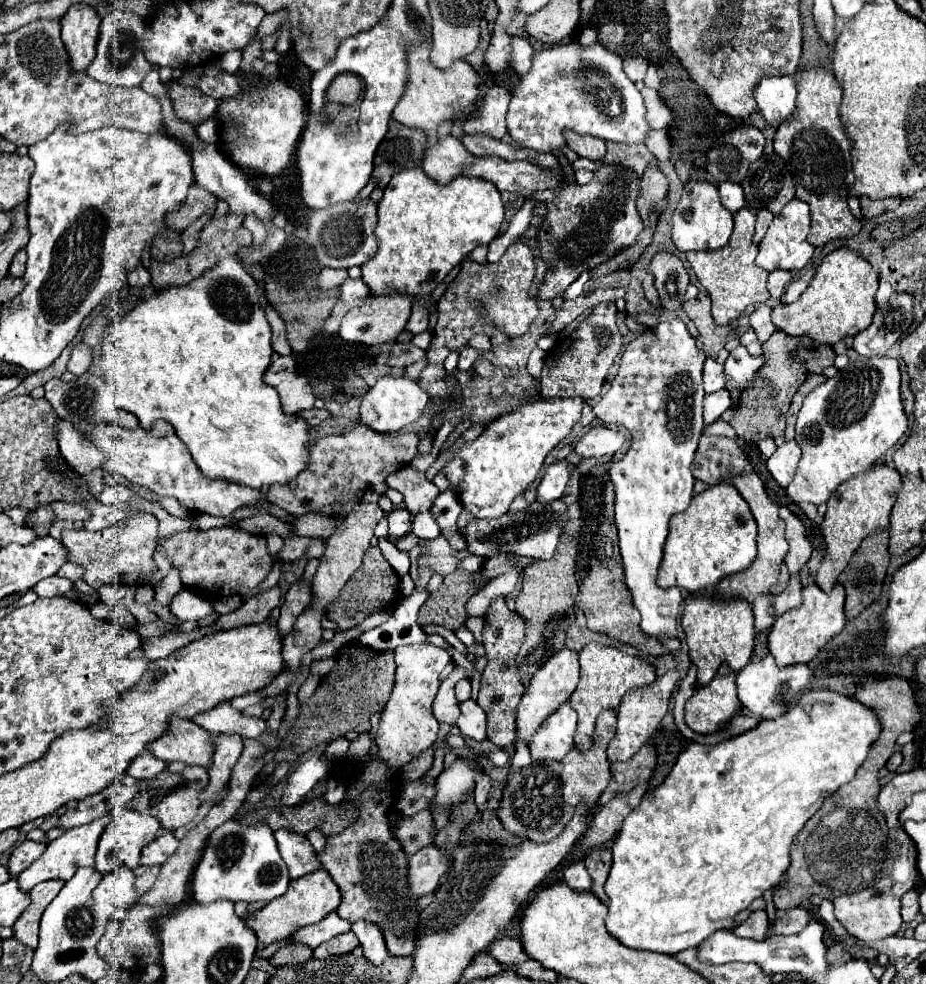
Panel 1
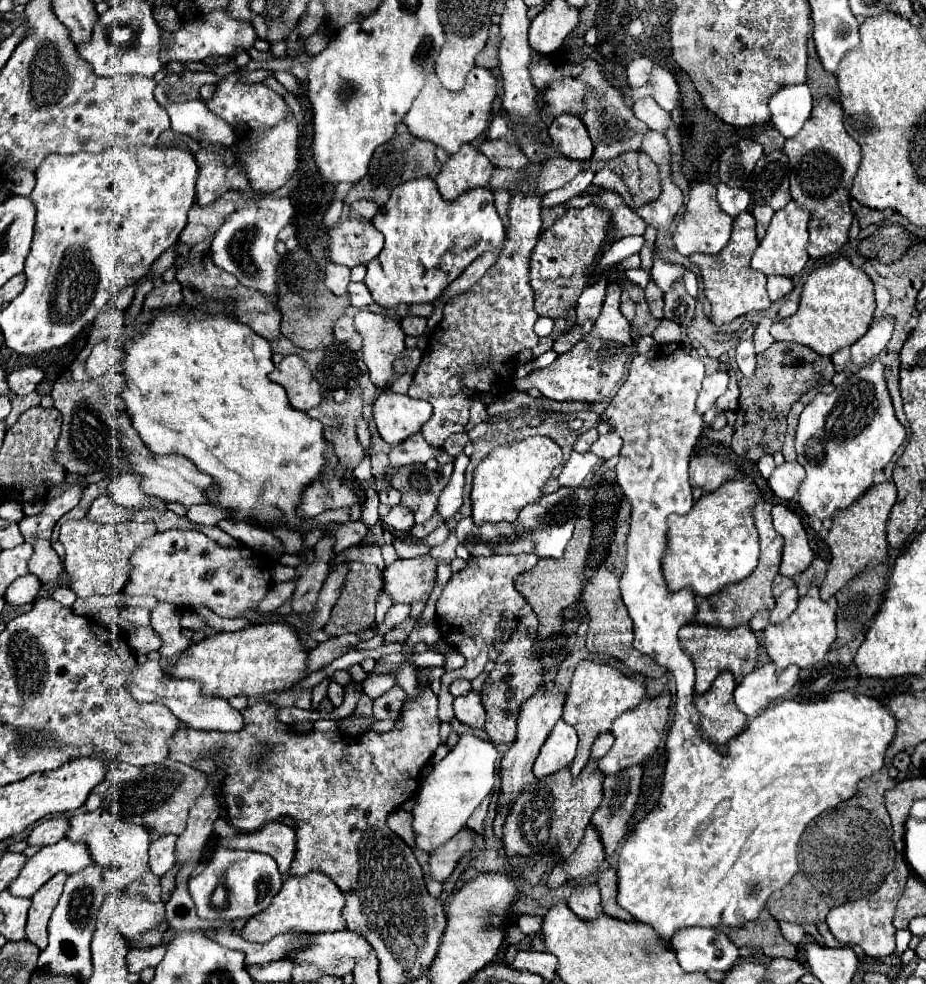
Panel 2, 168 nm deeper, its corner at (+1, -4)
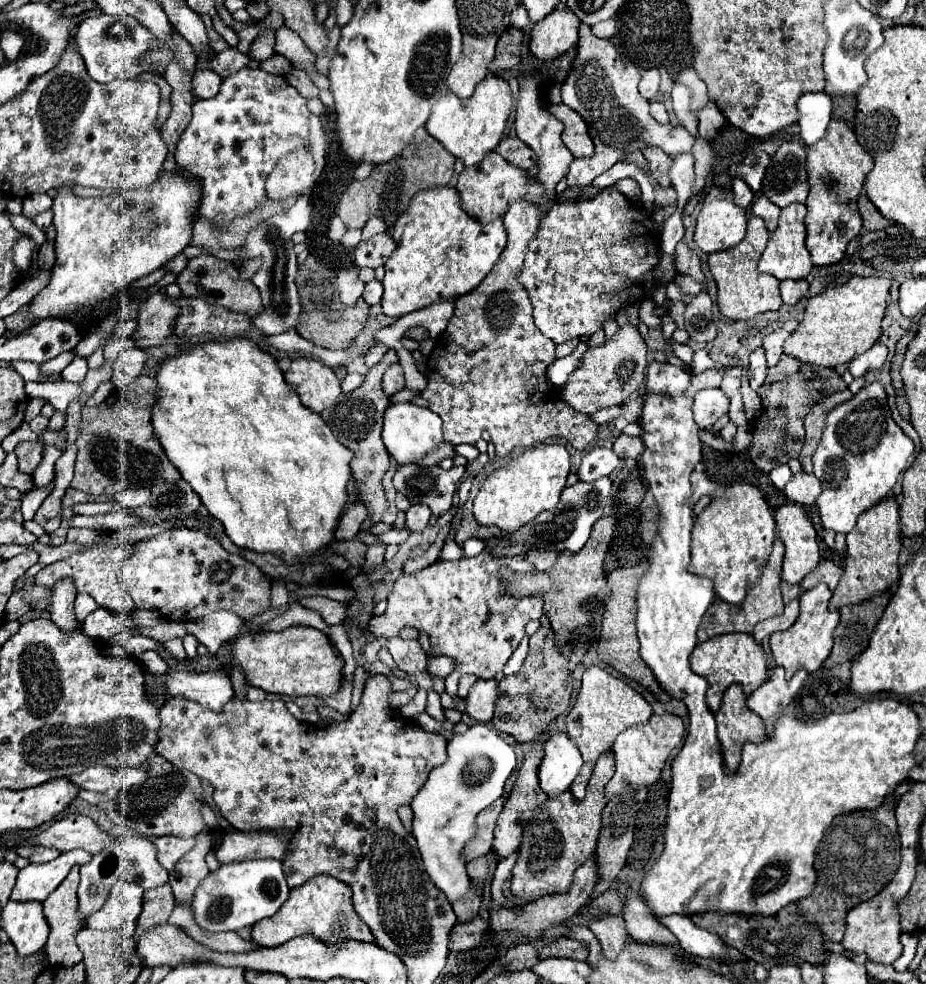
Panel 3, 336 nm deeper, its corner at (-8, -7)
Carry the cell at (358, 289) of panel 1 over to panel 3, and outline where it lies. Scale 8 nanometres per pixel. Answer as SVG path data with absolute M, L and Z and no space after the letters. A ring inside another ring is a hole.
M369 281L369 283L365 285L363 299L365 299L369 305L377 305L377 303L381 303L381 297L383 297L383 285L381 285L381 281Z

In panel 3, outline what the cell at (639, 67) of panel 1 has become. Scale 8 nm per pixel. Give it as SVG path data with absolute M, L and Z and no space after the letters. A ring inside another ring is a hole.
M651 67L643 73L641 83L639 83L639 93L649 101L659 95L659 69L657 67Z

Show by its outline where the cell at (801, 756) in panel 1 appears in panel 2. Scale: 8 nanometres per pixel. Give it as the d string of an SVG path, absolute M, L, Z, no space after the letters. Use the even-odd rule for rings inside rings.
M666 344L666 346L656 346L652 348L648 354L638 354L632 364L630 364L630 372L626 382L622 384L622 388L618 390L618 394L614 396L614 400L608 404L606 414L608 414L608 422L612 424L614 432L618 436L622 436L624 446L620 452L620 462L616 466L618 472L618 484L624 490L624 494L628 496L630 504L632 504L632 520L630 520L630 534L628 534L628 556L626 556L626 568L620 580L620 592L622 592L622 600L624 606L628 608L628 614L634 622L634 648L646 656L650 656L656 664L664 666L668 672L674 674L676 678L676 716L674 716L674 724L668 732L668 740L666 740L666 772L664 772L664 782L662 782L662 794L660 794L660 802L658 806L642 820L636 824L632 836L626 840L626 844L620 850L620 858L618 858L618 904L628 910L638 922L650 924L658 936L662 938L662 942L670 944L674 930L680 930L682 926L732 926L738 928L742 926L742 922L754 920L758 918L758 914L766 908L766 900L776 892L782 890L784 886L790 884L792 876L798 872L798 842L800 836L804 832L804 828L810 824L810 820L814 820L818 814L822 814L828 808L838 806L840 802L852 798L858 792L858 782L862 778L872 776L874 772L878 772L884 766L884 756L886 750L890 746L890 742L894 740L894 732L896 732L896 718L890 714L888 708L884 708L878 700L870 698L870 696L862 696L862 694L852 694L852 692L838 692L832 694L828 700L818 700L818 702L794 702L794 700L784 700L778 702L774 706L770 706L764 714L760 714L758 718L754 718L748 728L734 736L730 740L730 748L726 756L720 756L718 748L706 740L700 730L698 730L698 722L700 722L700 714L694 706L694 666L692 660L686 656L684 650L680 650L678 644L678 630L686 624L690 624L694 620L696 614L696 600L694 600L694 592L690 588L682 588L678 592L672 592L662 576L662 556L666 554L668 548L668 516L670 514L686 514L694 500L692 500L692 488L688 484L688 462L690 456L694 452L694 444L700 438L700 432L704 428L704 420L702 416L696 412L696 398L700 392L700 384L704 380L704 364L698 358L692 358L690 354L684 352L682 344Z

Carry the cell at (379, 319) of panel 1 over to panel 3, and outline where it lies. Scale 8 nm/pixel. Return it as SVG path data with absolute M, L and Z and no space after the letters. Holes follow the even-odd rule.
M395 363L383 375L383 391L385 391L385 395L393 395L393 393L401 391L403 387L405 387L403 369L401 369L401 363Z

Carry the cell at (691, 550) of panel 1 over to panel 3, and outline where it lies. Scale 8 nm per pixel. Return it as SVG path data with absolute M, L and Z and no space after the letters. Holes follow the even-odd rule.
M735 483L695 517L691 531L691 563L687 571L711 579L719 599L741 603L747 597L747 589L751 589L759 579L759 573L763 573L773 539L775 519L761 491L749 483Z

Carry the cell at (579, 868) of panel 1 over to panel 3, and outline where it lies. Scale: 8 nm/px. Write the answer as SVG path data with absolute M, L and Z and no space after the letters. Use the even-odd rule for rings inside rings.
M605 915L601 919L595 919L587 925L595 937L599 939L605 957L615 959L621 951L621 947L631 939L625 925L623 925L623 917L619 915Z

